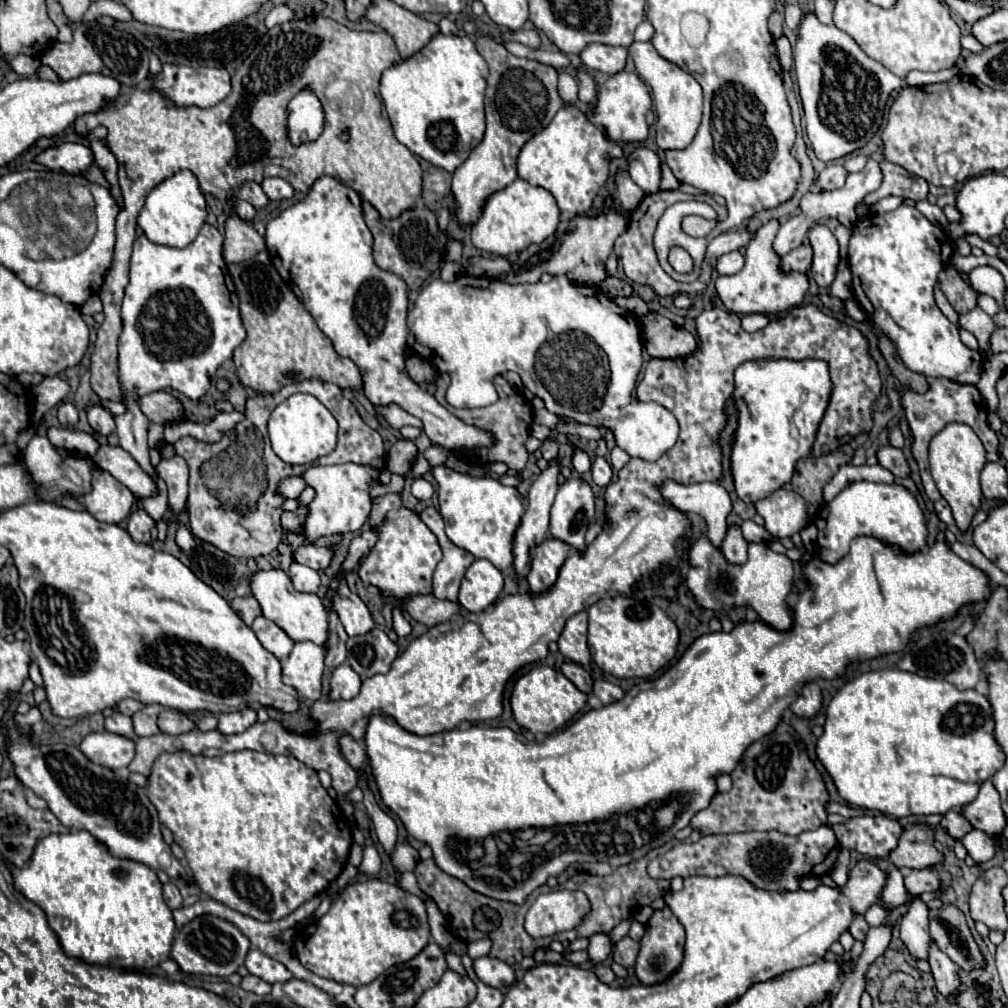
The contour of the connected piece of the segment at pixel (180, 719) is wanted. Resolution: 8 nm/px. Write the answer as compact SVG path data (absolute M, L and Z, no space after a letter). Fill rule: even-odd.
M164 708L160 712L158 726L160 726L162 732L172 734L172 736L178 736L178 734L184 734L184 732L190 732L190 730L196 728L196 724L184 712L170 710L170 708Z

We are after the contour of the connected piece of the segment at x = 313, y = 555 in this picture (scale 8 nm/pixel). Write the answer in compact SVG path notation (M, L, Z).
M304 544L296 550L294 554L296 562L310 566L312 570L326 570L334 558L332 548L324 548L324 546L316 546L316 544Z

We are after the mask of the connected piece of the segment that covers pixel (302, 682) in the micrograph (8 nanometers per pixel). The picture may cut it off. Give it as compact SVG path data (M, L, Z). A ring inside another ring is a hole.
M296 642L290 656L282 662L282 682L308 700L320 700L324 656L326 648L312 642Z

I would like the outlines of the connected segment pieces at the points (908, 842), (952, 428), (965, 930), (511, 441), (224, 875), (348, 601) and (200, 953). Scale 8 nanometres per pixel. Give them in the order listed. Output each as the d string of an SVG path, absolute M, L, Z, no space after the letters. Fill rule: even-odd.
M914 824L900 836L898 848L888 856L888 862L904 868L932 868L944 864L942 852L934 846L934 832L928 824Z
M948 424L942 432L938 432L930 442L930 472L942 494L942 498L950 504L952 516L960 532L966 532L972 524L974 514L982 504L982 488L980 488L980 472L986 464L986 450L974 430L966 424Z
M944 904L940 910L930 910L932 940L956 962L962 970L986 968L986 956L978 948L964 914L954 904Z
M440 374L438 376L438 390L434 394L434 398L446 408L450 410L454 416L458 416L462 422L466 424L472 424L476 428L484 428L486 432L490 432L496 442L490 444L490 446L482 446L482 464L492 464L492 462L504 462L508 468L512 470L524 470L526 466L526 460L528 460L528 450L526 450L526 438L528 438L528 428L532 424L532 408L530 404L514 390L510 388L510 384L502 378L502 376L496 376L496 390L498 390L498 402L486 406L486 408L476 408L476 410L456 410L452 408L446 400L444 400L444 392L450 384L450 378L448 374Z
M242 750L242 752L224 754L224 756L216 756L216 758L192 756L188 752L162 754L152 766L152 774L148 776L146 792L148 792L150 802L158 810L160 822L170 828L170 832L174 834L174 842L182 846L182 850L186 854L186 864L192 870L194 880L200 886L200 890L206 896L210 896L212 900L222 902L228 908L232 908L232 910L236 910L236 912L240 912L244 916L252 916L252 918L256 918L260 922L280 920L280 918L292 914L304 902L308 902L314 896L322 894L324 888L328 888L330 882L334 882L338 878L338 874L344 870L344 864L348 862L348 850L350 850L350 844L352 844L352 832L350 832L346 816L342 814L338 802L334 802L328 796L328 792L322 788L322 784L318 780L318 772L310 770L304 762L298 762L294 756L274 756L274 754L266 754L266 752L254 752L254 750Z
M342 580L342 586L336 592L328 592L328 596L324 598L324 606L326 606L326 610L332 608L338 612L340 622L342 622L348 636L362 636L374 628L374 620L370 616L370 610L356 594L352 594L348 590L344 580ZM330 594L332 594L332 600L328 598Z
M206 914L194 918L176 932L170 956L186 974L224 978L234 974L244 964L248 948L250 948L250 940L232 922Z

